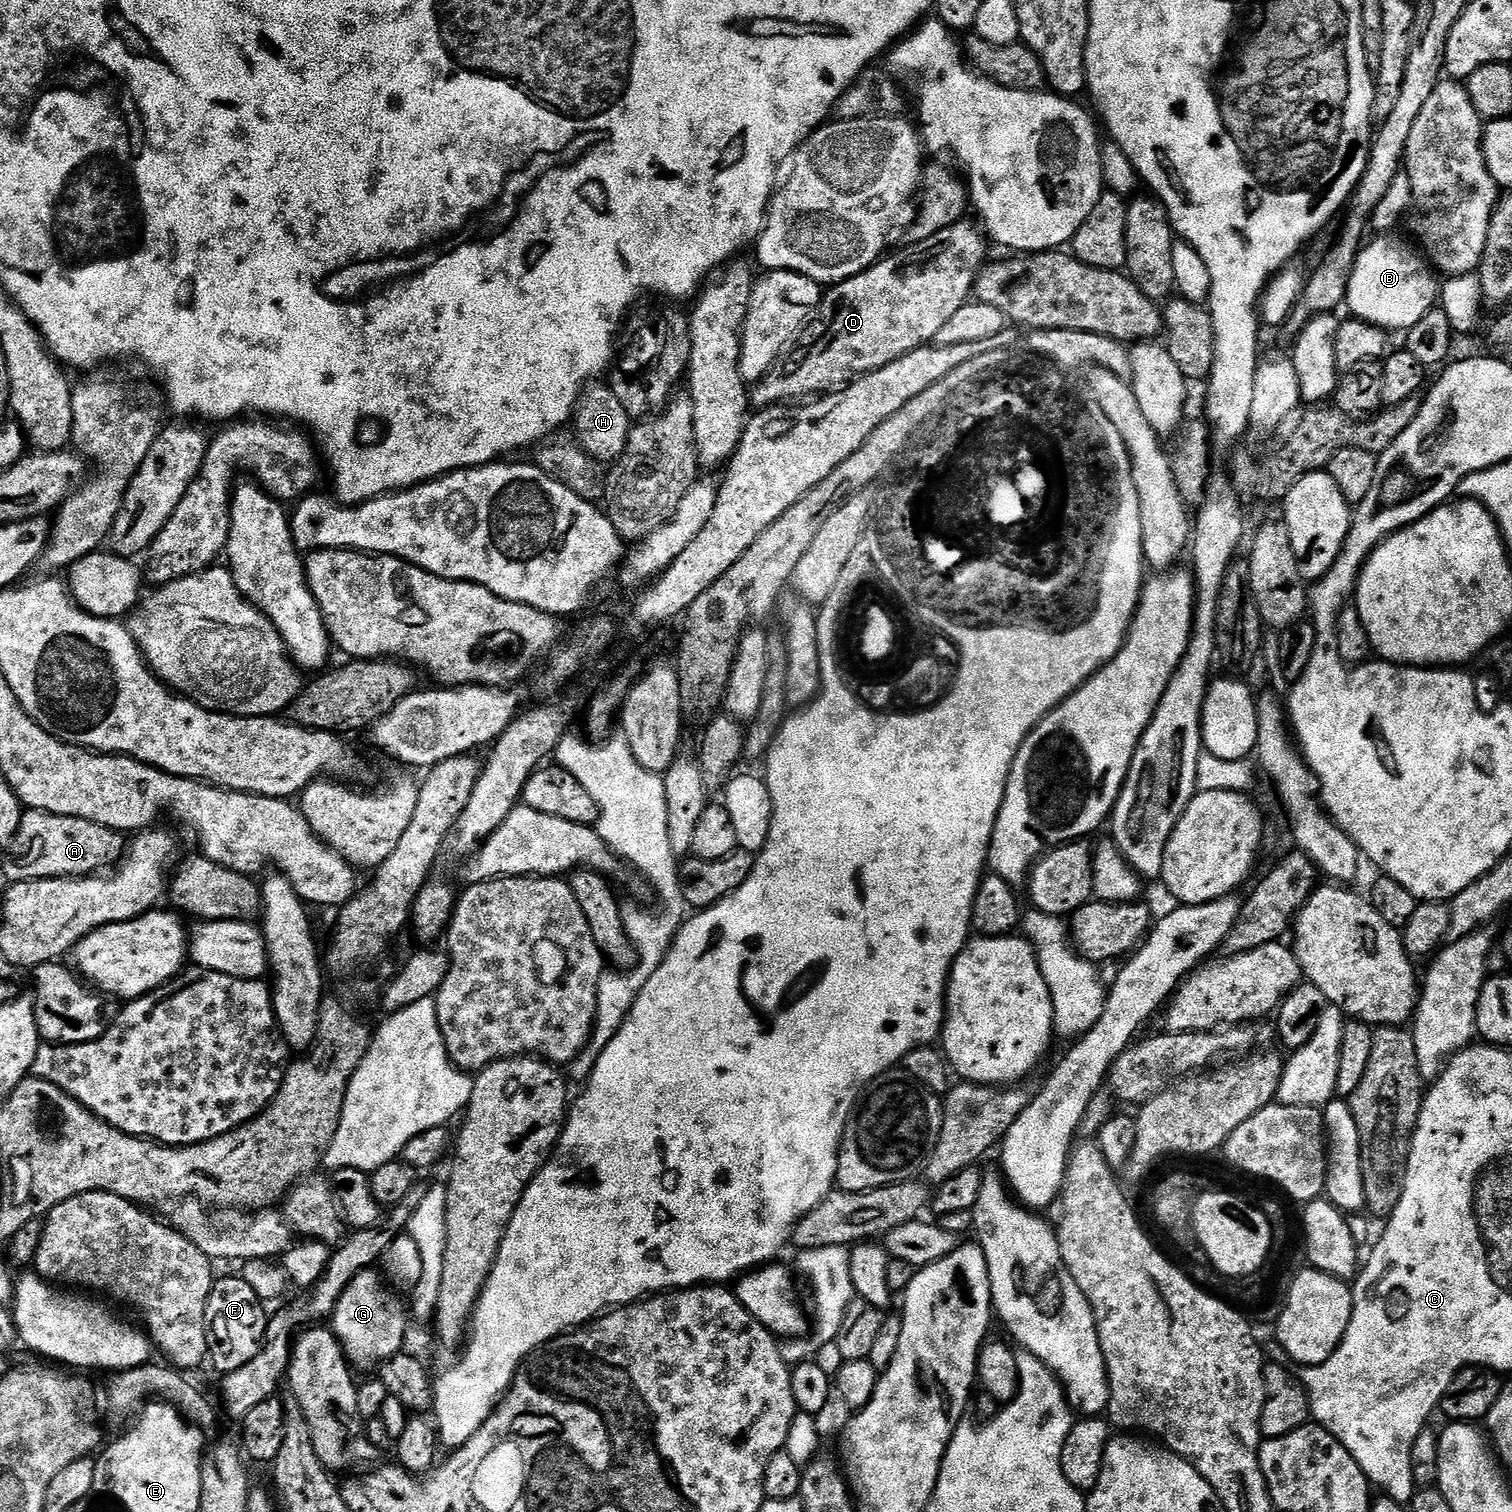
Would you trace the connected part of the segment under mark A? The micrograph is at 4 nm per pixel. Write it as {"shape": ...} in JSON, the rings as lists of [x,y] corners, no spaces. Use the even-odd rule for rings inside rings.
{"shape":[[[33,808],[25,811],[18,834],[5,852],[8,853],[4,856],[4,876],[12,884],[27,880],[79,878],[100,874],[119,865],[126,855],[126,836],[86,818],[50,814]]]}

